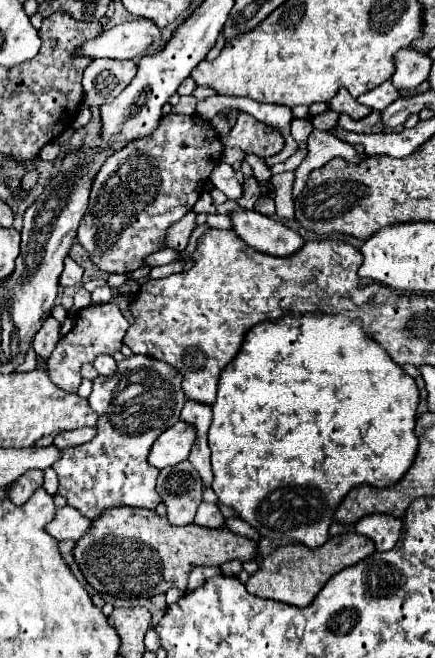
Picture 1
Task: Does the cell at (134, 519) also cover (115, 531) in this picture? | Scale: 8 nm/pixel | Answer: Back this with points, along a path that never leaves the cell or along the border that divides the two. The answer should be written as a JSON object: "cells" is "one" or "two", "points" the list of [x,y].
{"cells":"one","points":[[125,528]]}

